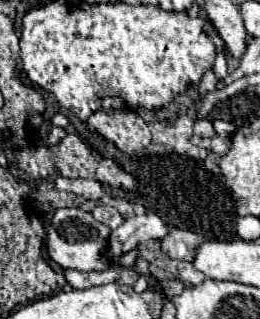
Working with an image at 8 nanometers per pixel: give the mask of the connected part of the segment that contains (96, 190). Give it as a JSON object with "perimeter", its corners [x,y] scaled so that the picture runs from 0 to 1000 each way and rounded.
{"perimeter":[[[227,555],[227,561],[212,561],[212,586],[296,605],[296,611],[312,611],[327,624],[358,624],[358,630],[381,630],[396,618],[388,574],[358,567],[358,561],[250,561],[250,555]]]}

